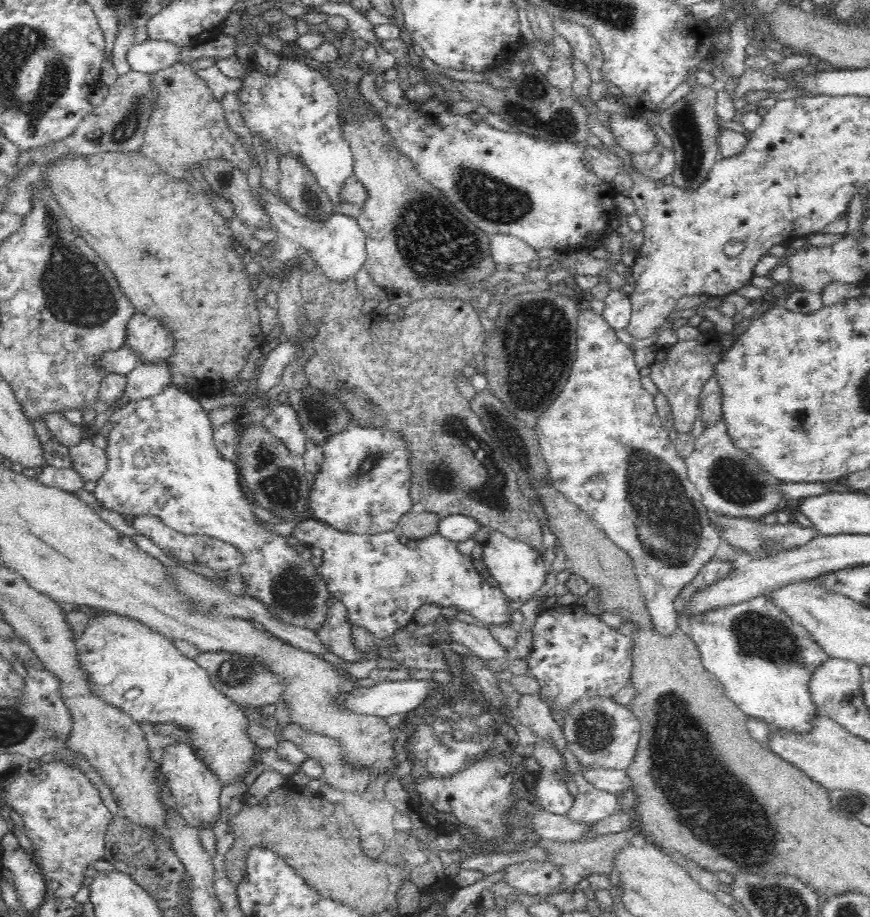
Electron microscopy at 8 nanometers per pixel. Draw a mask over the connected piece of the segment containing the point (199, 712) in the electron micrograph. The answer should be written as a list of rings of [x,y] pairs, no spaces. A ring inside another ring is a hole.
[[[98,609],[98,612],[87,614],[87,623],[78,633],[73,633],[73,647],[77,664],[85,672],[89,690],[101,702],[120,708],[130,720],[138,724],[173,724],[187,732],[187,744],[195,750],[195,756],[205,764],[206,769],[216,777],[222,787],[230,786],[238,780],[244,780],[248,774],[256,770],[260,764],[256,760],[256,750],[260,747],[250,739],[246,711],[230,697],[222,694],[209,679],[206,669],[202,668],[195,659],[186,657],[170,640],[140,620],[136,620],[120,613]],[[132,688],[138,688],[140,694],[133,700],[124,698],[124,694]]]

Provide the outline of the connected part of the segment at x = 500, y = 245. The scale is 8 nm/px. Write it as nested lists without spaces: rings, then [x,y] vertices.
[[[492,234],[492,257],[502,264],[540,264],[540,254],[522,240],[504,234]]]

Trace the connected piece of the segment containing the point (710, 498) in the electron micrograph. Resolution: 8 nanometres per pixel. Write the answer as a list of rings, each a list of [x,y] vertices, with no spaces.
[[[724,416],[717,421],[704,426],[702,434],[694,440],[692,454],[685,458],[690,481],[700,491],[706,508],[714,515],[756,520],[780,510],[784,502],[780,493],[782,481],[768,473],[754,455],[736,446]]]

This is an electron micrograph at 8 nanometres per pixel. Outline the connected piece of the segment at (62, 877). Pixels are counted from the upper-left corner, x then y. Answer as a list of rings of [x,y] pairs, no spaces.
[[[62,760],[39,765],[34,771],[20,776],[8,790],[2,792],[7,808],[12,807],[24,820],[24,834],[28,836],[34,853],[34,861],[42,870],[47,881],[56,880],[61,885],[54,894],[57,898],[72,898],[86,880],[86,870],[92,868],[98,860],[104,860],[105,837],[114,816],[102,802],[98,788],[79,766],[70,765]]]

